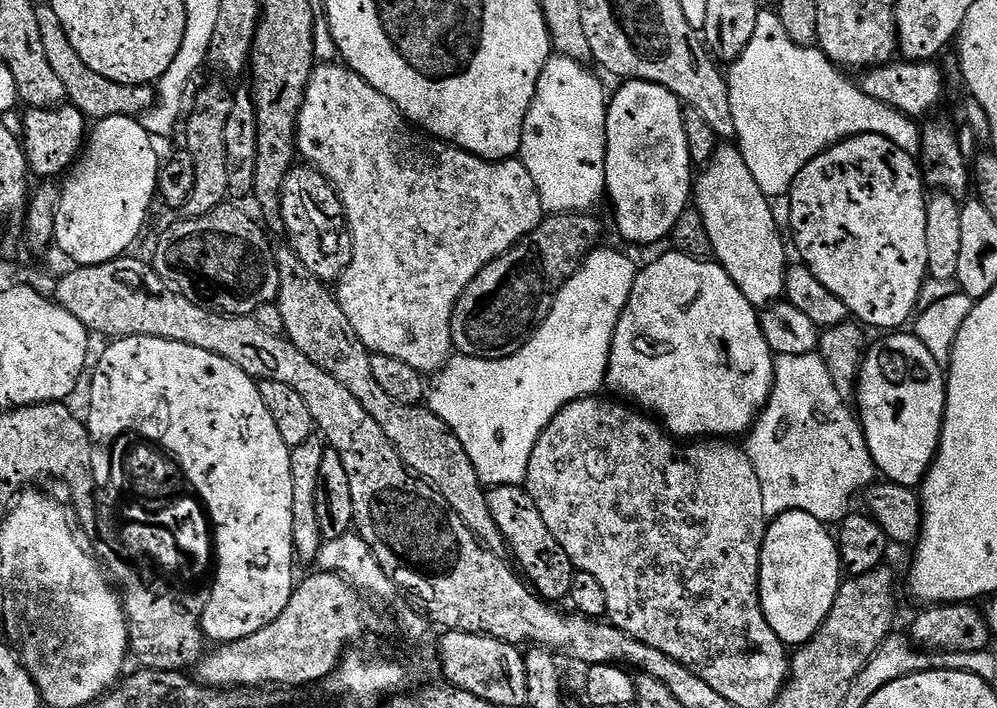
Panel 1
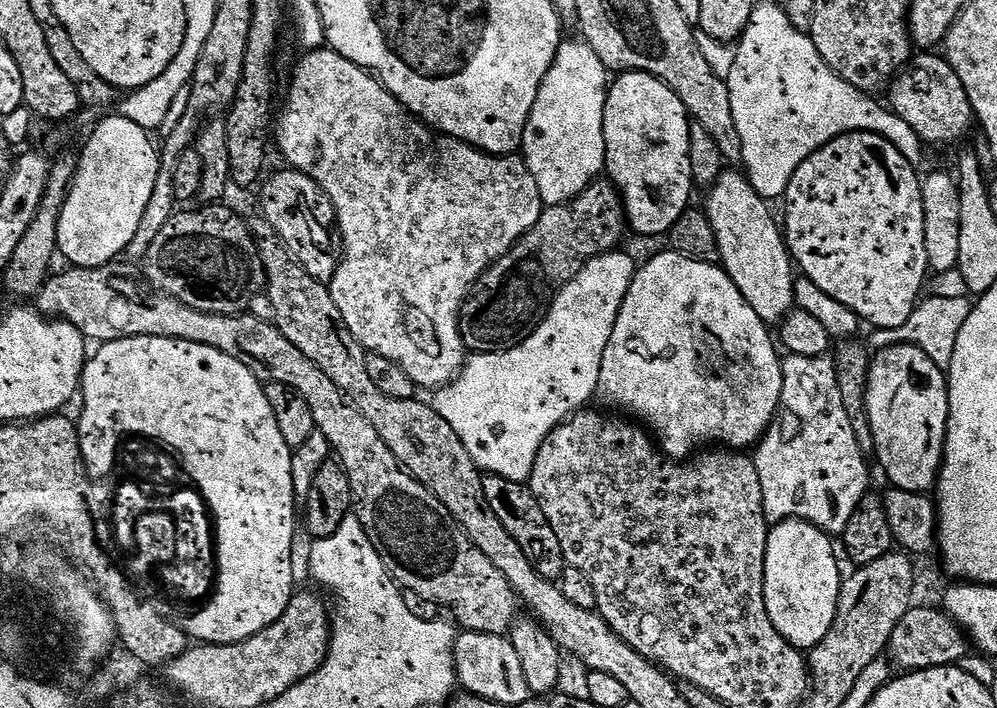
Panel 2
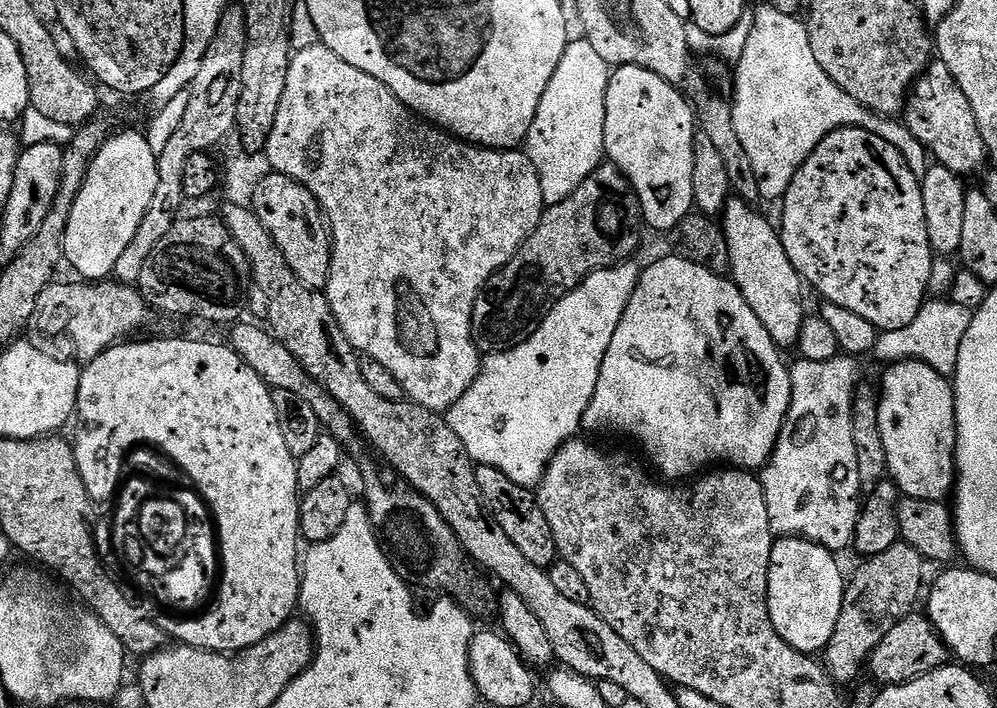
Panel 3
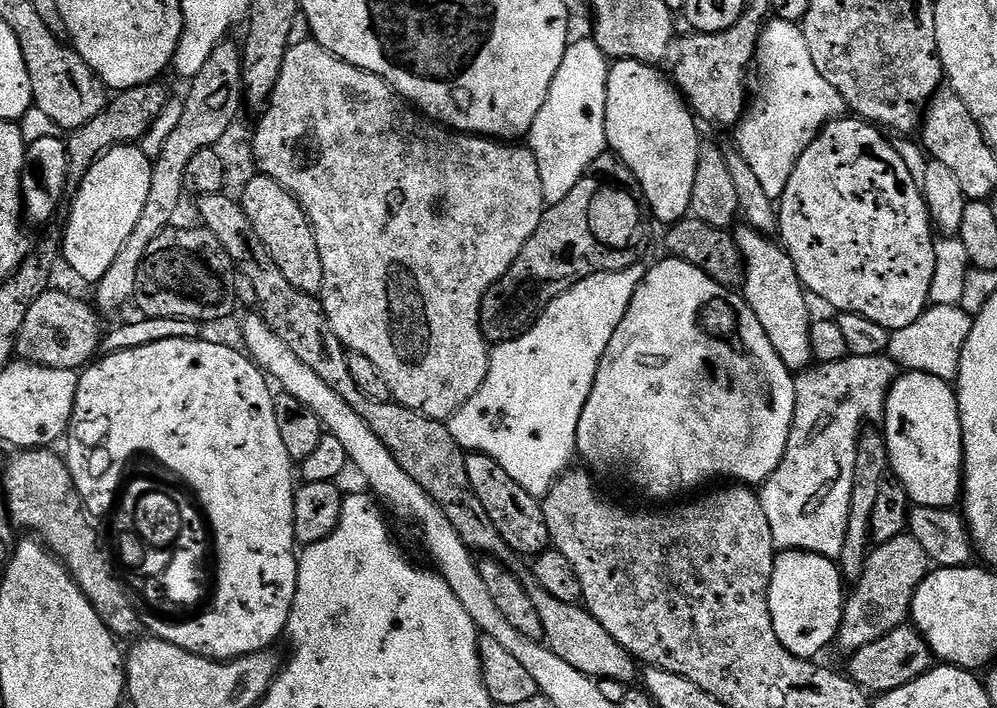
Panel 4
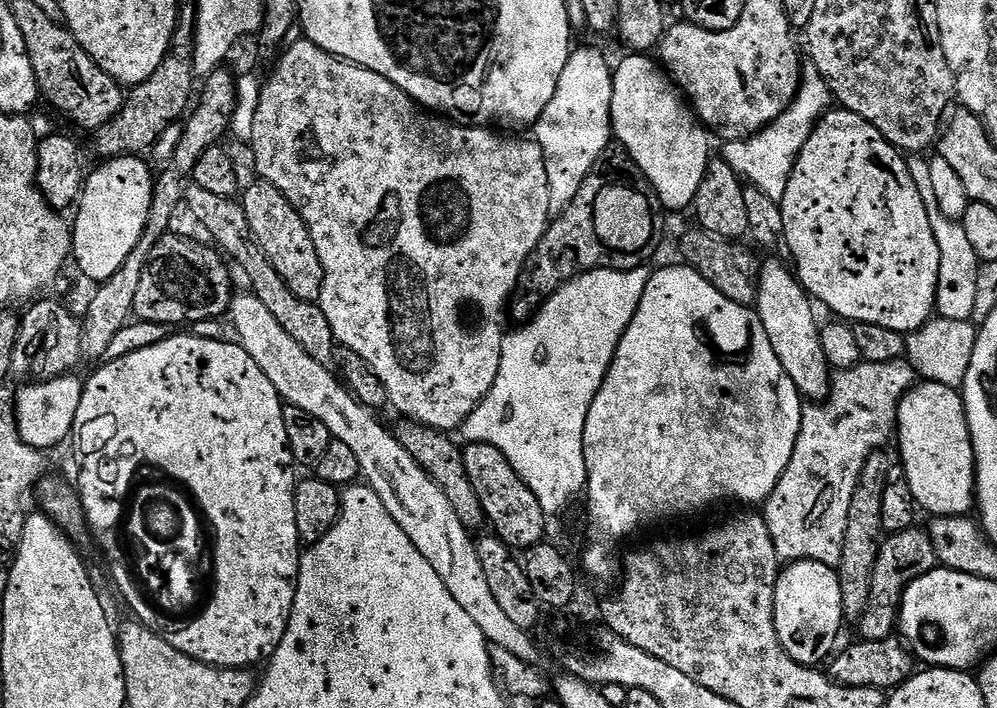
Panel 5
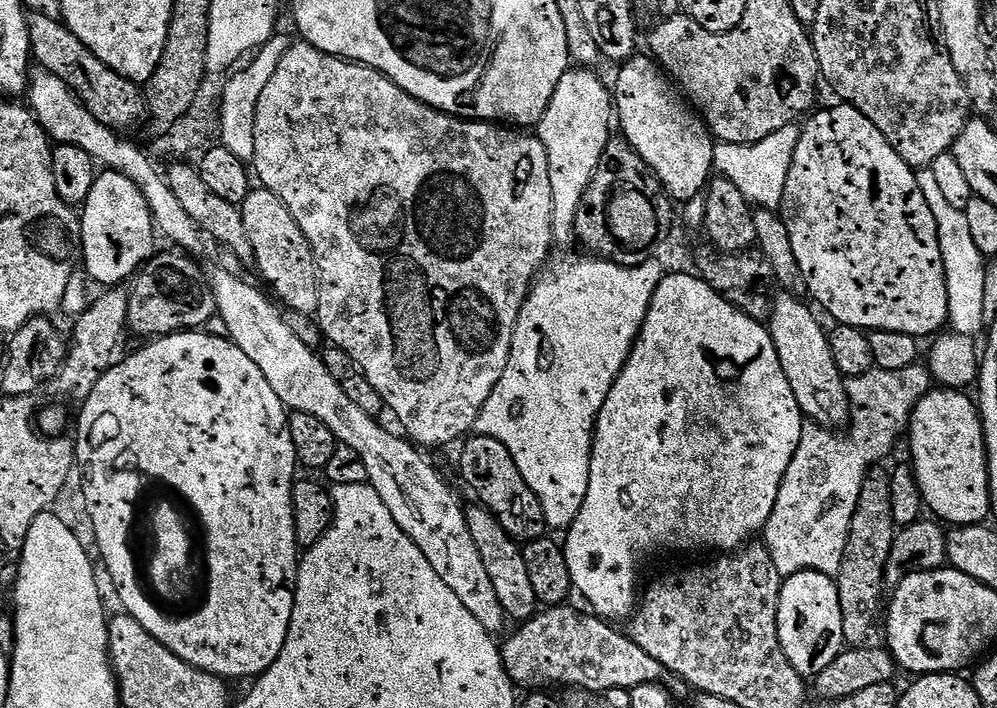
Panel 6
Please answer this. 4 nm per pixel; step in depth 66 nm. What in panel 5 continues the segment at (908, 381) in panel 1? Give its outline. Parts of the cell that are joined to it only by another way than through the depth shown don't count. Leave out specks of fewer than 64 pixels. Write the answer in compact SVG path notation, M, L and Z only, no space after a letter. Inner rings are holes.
M920 382L912 387L900 400L896 414L895 443L900 443L900 456L898 463L906 470L906 482L910 482L910 494L914 494L917 509L928 511L929 517L933 516L966 516L973 511L976 503L976 459L974 458L974 446L970 438L970 426L966 422L966 410L964 409L964 397L959 391L950 386L938 385L929 382Z

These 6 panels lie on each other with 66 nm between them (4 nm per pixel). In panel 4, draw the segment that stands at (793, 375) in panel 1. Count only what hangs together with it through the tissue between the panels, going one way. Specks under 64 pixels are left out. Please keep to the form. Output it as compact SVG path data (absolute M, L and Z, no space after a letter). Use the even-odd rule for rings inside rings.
M849 354L845 360L830 362L829 364L816 364L795 377L796 405L794 406L794 422L790 426L790 438L786 442L786 454L782 458L778 470L774 470L774 474L770 474L770 478L764 481L758 492L760 501L762 502L762 510L766 510L766 518L770 518L770 534L774 538L777 549L791 550L793 552L813 552L819 556L825 556L831 560L839 561L840 555L842 554L842 542L846 542L846 522L850 514L850 489L854 486L852 479L854 478L856 439L860 437L862 431L862 425L860 423L863 420L883 421L886 398L892 388L893 382L896 381L897 375L897 364L890 360L887 355L854 356Z

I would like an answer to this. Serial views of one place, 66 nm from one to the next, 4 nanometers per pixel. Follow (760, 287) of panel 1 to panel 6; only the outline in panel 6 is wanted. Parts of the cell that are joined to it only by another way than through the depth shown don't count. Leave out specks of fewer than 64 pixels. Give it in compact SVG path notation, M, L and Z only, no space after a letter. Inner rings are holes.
M780 290L771 297L766 327L772 336L774 350L778 350L782 374L786 374L790 390L794 390L794 398L800 411L813 425L829 430L835 429L835 424L840 424L843 420L845 423L850 416L846 378L838 370L838 366L834 366L828 332L816 321L815 314L796 297L796 294Z

